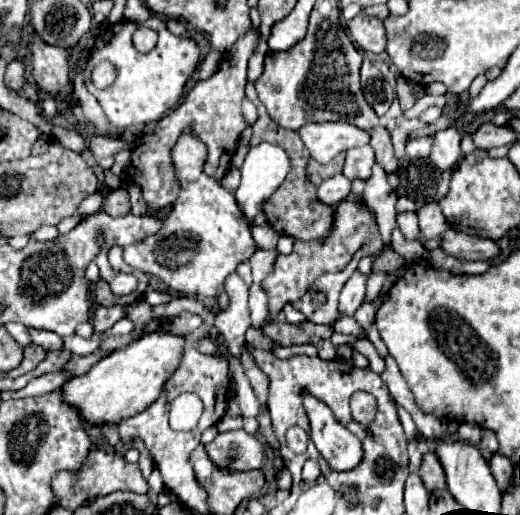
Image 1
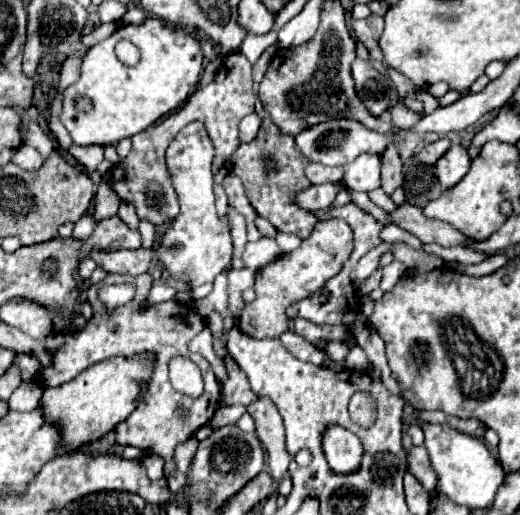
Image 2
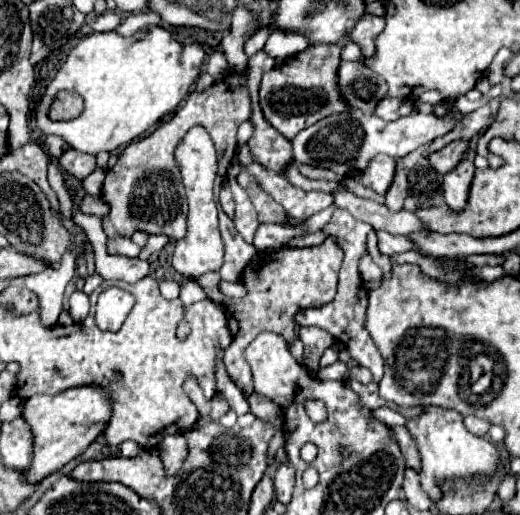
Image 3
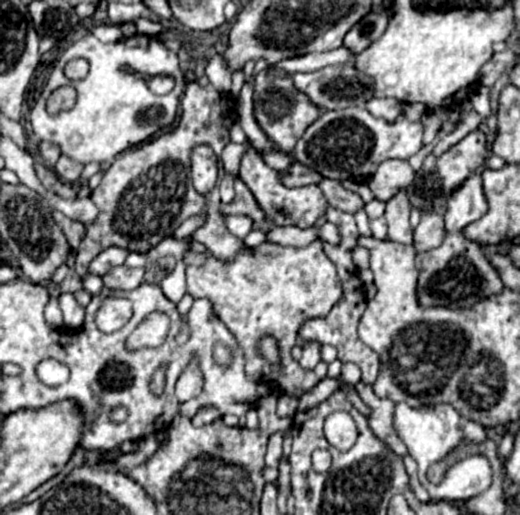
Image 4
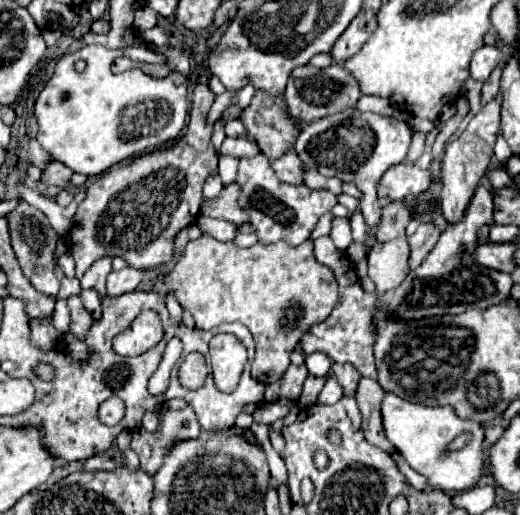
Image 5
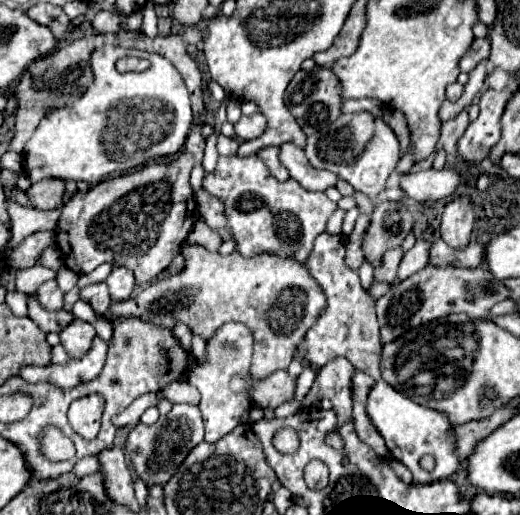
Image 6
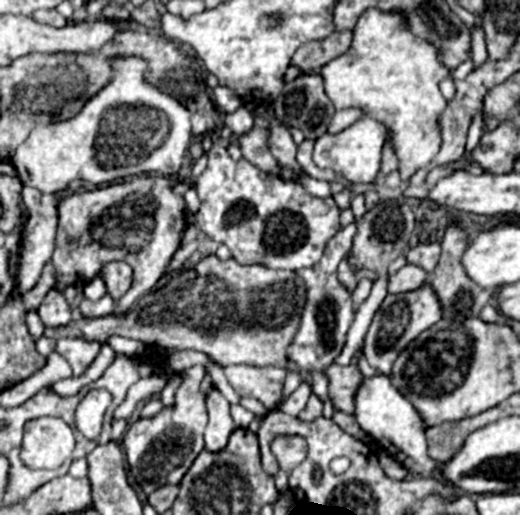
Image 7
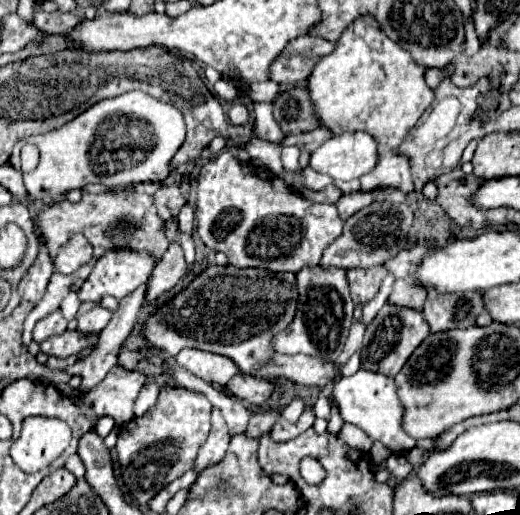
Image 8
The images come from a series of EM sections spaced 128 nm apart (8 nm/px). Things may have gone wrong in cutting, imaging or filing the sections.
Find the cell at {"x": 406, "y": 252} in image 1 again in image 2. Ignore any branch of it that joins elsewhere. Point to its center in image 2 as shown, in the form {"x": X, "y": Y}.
{"x": 451, "y": 255}

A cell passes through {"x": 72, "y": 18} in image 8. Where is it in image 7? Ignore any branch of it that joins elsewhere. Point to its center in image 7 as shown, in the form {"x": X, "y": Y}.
{"x": 53, "y": 18}

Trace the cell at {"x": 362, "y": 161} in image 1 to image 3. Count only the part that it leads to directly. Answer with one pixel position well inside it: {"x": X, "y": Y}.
{"x": 380, "y": 176}

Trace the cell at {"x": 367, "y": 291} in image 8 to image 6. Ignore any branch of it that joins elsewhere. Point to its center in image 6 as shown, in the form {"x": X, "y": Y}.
{"x": 354, "y": 259}

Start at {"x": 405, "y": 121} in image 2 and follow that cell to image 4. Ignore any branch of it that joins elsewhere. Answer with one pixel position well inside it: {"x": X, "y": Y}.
{"x": 390, "y": 110}

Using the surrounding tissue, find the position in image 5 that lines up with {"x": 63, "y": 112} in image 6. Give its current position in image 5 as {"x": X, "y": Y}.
{"x": 63, "y": 112}

